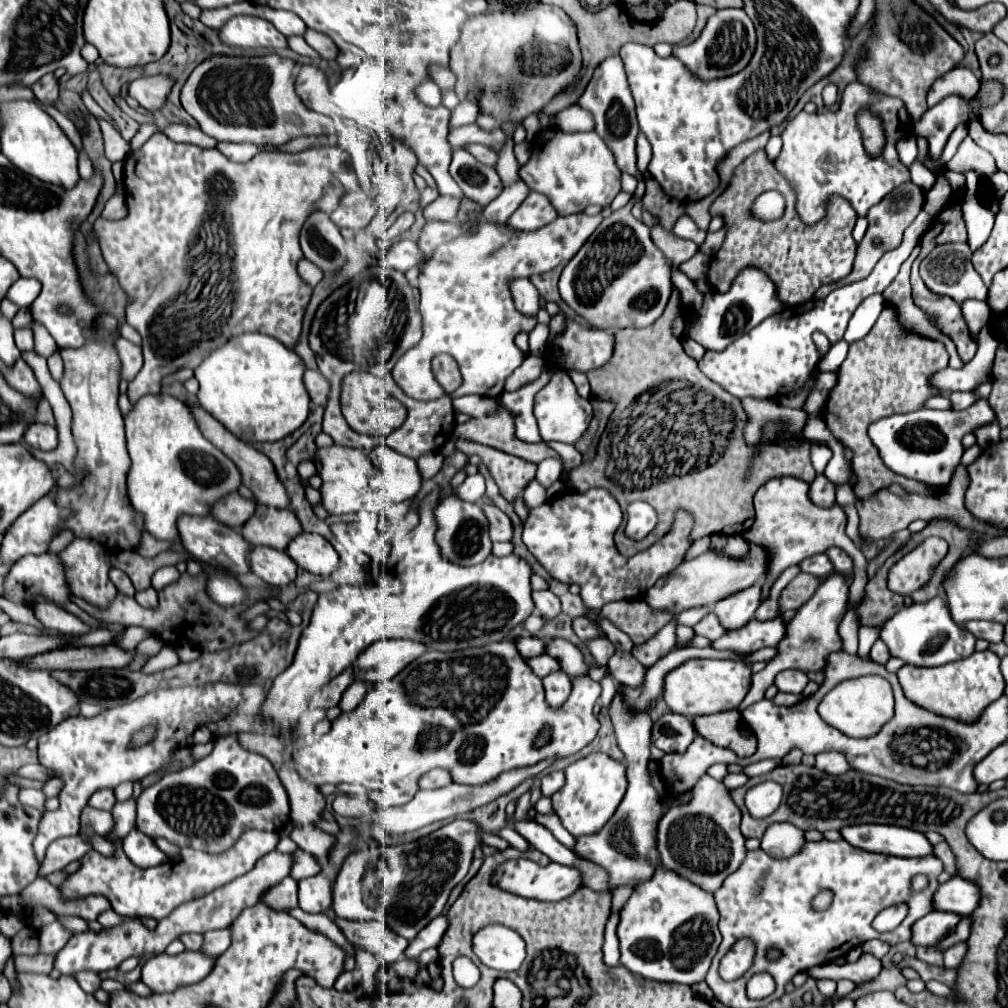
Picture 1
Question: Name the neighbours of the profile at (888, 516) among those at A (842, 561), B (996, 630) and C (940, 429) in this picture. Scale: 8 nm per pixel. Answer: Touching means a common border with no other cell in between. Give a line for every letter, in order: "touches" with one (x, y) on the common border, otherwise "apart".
A: apart
B: apart
C: touches (952, 473)

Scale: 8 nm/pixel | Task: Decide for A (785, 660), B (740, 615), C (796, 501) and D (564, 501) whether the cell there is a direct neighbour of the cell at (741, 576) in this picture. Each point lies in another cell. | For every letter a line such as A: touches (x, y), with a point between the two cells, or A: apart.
A: apart
B: touches (735, 592)
C: touches (765, 559)
D: touches (661, 577)

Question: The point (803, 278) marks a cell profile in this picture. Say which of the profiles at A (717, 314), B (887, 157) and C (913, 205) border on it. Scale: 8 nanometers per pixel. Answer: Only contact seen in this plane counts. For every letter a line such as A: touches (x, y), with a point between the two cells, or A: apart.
A: touches (764, 272)
B: touches (826, 204)
C: touches (840, 279)

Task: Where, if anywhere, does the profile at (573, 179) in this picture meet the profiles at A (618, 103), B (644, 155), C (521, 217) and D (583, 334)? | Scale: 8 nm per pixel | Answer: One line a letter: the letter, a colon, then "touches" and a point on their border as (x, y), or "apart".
A: touches (609, 149)
B: apart
C: touches (548, 200)
D: apart

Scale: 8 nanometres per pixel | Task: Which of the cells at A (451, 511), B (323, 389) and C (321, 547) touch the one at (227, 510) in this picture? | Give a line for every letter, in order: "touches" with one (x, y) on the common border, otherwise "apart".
A: apart
B: apart
C: apart

